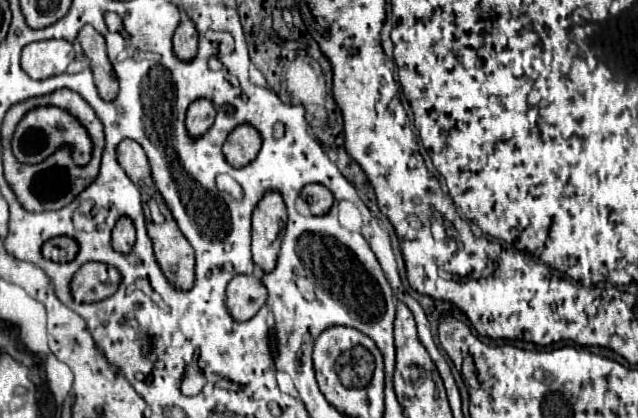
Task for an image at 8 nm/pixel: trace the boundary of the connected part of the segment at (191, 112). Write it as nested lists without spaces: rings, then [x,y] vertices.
[[[196,99],[186,113],[186,127],[192,137],[206,133],[216,117],[216,107],[210,99]]]

